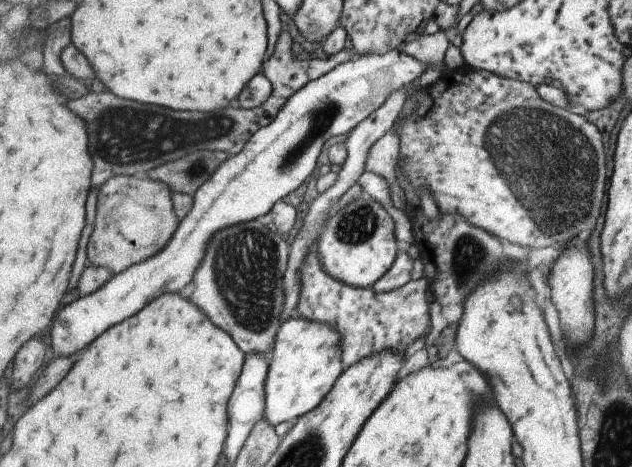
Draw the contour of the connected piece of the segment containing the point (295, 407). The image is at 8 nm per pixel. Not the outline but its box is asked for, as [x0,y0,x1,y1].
[264,317,344,425]

